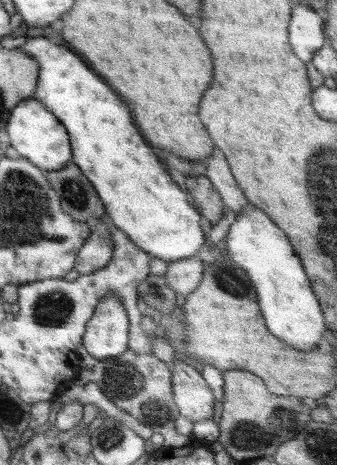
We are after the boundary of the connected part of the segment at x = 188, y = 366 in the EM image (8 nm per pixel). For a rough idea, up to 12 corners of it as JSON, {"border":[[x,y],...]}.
{"border":[[171,362],[173,398],[181,417],[212,419],[213,391],[200,368]]}

